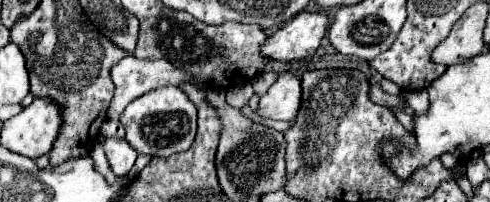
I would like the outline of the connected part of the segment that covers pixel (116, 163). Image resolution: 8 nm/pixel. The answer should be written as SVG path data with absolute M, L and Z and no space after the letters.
M116 137L104 139L104 151L106 151L108 163L116 175L126 175L136 161L136 151L124 139L116 139Z

